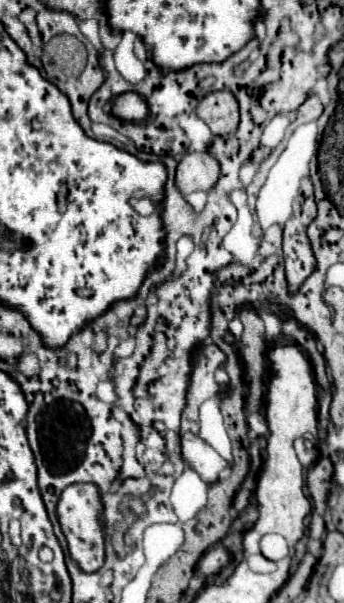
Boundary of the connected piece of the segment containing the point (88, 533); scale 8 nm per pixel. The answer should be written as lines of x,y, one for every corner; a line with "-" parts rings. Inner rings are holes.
74,483
66,487
60,495
56,513
62,527
62,533
68,541
70,557
80,565
80,569
92,573
98,571
104,563
104,519
102,519
104,503
94,483

